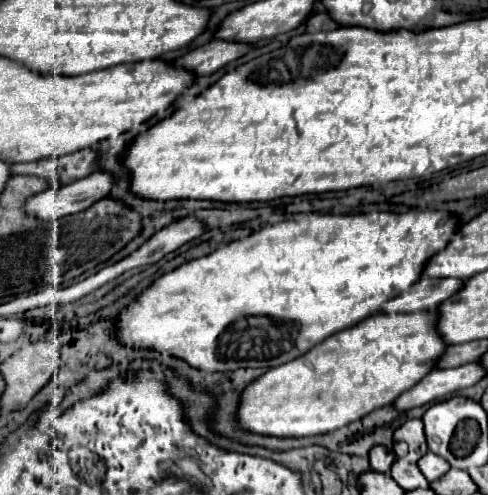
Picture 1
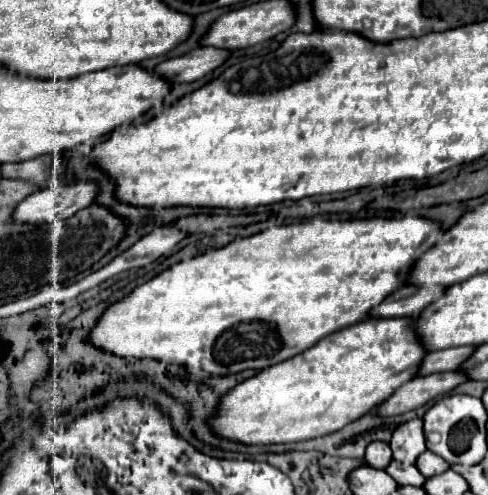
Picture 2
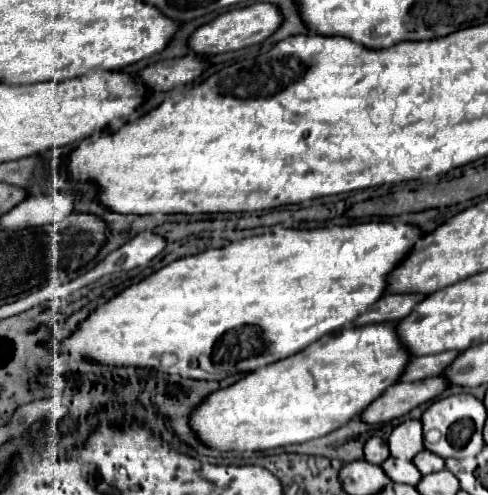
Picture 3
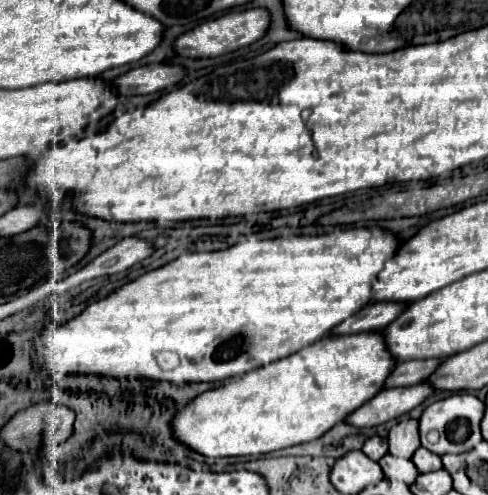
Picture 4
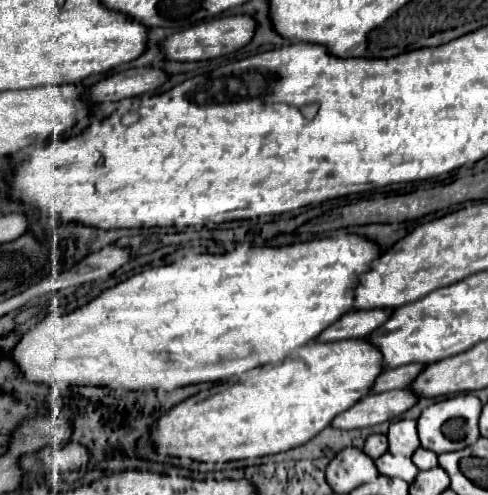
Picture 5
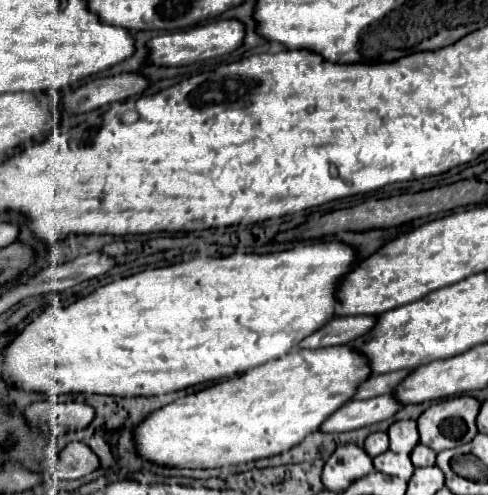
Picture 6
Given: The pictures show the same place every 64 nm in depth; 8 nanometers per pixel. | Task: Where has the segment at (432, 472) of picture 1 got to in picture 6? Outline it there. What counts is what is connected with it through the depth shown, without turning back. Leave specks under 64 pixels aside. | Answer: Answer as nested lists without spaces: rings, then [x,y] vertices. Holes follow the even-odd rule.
[[[418,444],[412,454],[410,454],[410,460],[416,468],[424,468],[424,466],[434,466],[436,464],[436,452],[432,452],[430,448]]]

